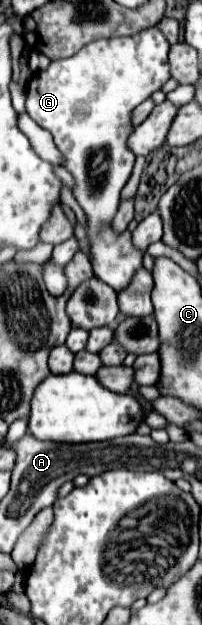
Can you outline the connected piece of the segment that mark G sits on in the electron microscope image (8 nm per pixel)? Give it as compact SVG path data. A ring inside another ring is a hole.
M152 25L148 29L142 29L136 35L130 37L116 37L116 39L98 39L90 45L86 45L80 53L58 59L48 65L48 69L38 71L28 87L26 87L26 113L46 131L52 133L54 143L60 147L60 151L66 157L64 167L74 175L76 189L74 197L80 203L80 207L88 215L88 239L92 243L92 267L94 275L114 287L116 291L124 289L128 281L136 275L136 269L142 267L144 253L138 251L132 245L132 233L124 231L116 235L112 227L104 227L104 213L116 213L120 203L120 191L130 179L132 167L134 167L134 155L126 147L126 139L132 133L130 115L134 107L138 107L142 101L146 101L154 91L158 91L168 79L168 41L158 25Z

